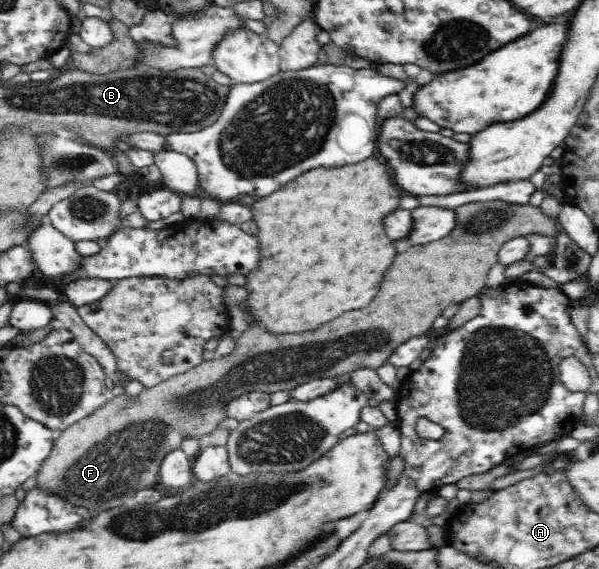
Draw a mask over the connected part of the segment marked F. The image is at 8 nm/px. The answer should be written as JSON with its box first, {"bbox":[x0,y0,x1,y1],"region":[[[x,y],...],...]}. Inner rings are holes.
{"bbox":[36,202,559,510],"region":[[[477,202],[470,204],[463,204],[459,206],[455,212],[457,213],[457,226],[451,234],[440,238],[439,240],[434,240],[428,243],[420,244],[419,246],[411,246],[407,252],[399,254],[391,272],[387,272],[383,284],[381,284],[381,290],[377,294],[377,298],[371,302],[371,308],[363,308],[363,310],[357,310],[357,312],[345,312],[341,314],[339,318],[331,320],[329,324],[321,324],[319,328],[315,330],[307,330],[307,332],[297,332],[297,334],[275,334],[275,332],[269,332],[267,326],[263,324],[249,324],[247,330],[243,330],[239,335],[239,339],[236,341],[235,348],[229,352],[229,354],[216,355],[212,360],[203,360],[197,366],[182,372],[181,374],[176,374],[166,378],[165,380],[160,380],[157,384],[153,386],[144,386],[139,392],[138,395],[129,395],[127,391],[119,396],[112,396],[111,400],[107,404],[101,405],[101,408],[97,408],[93,414],[81,418],[78,422],[75,422],[65,428],[65,430],[59,431],[59,436],[55,440],[55,444],[51,447],[49,454],[42,460],[41,468],[36,472],[37,475],[37,484],[36,488],[43,491],[46,495],[55,495],[59,498],[62,498],[67,503],[79,505],[87,510],[107,510],[107,508],[115,508],[115,506],[121,506],[129,496],[133,496],[136,492],[140,490],[147,489],[147,486],[156,486],[160,481],[159,472],[163,463],[163,459],[170,452],[174,450],[181,449],[182,444],[186,439],[200,439],[203,436],[207,436],[213,433],[215,429],[219,429],[219,424],[223,420],[228,418],[228,405],[238,396],[244,395],[249,392],[266,392],[272,393],[277,392],[278,390],[293,390],[297,388],[300,384],[305,384],[305,381],[316,379],[317,377],[332,377],[337,375],[344,375],[350,370],[355,370],[357,367],[367,367],[376,369],[378,366],[381,366],[385,361],[388,360],[389,356],[393,354],[393,351],[403,344],[408,338],[411,338],[413,335],[417,336],[422,332],[425,332],[427,329],[430,329],[432,326],[433,320],[437,316],[441,316],[441,312],[451,304],[451,302],[461,302],[473,294],[478,294],[482,290],[479,286],[483,286],[487,280],[487,272],[489,272],[489,266],[493,267],[493,264],[496,263],[496,254],[497,251],[501,248],[501,245],[504,242],[507,242],[509,239],[517,239],[518,237],[523,237],[529,233],[541,237],[542,239],[550,239],[551,236],[557,234],[559,230],[559,217],[551,218],[547,214],[543,214],[541,208],[535,206],[515,206],[507,204],[505,202]],[[463,268],[471,268],[473,274],[471,276],[465,276],[463,274]]]}

